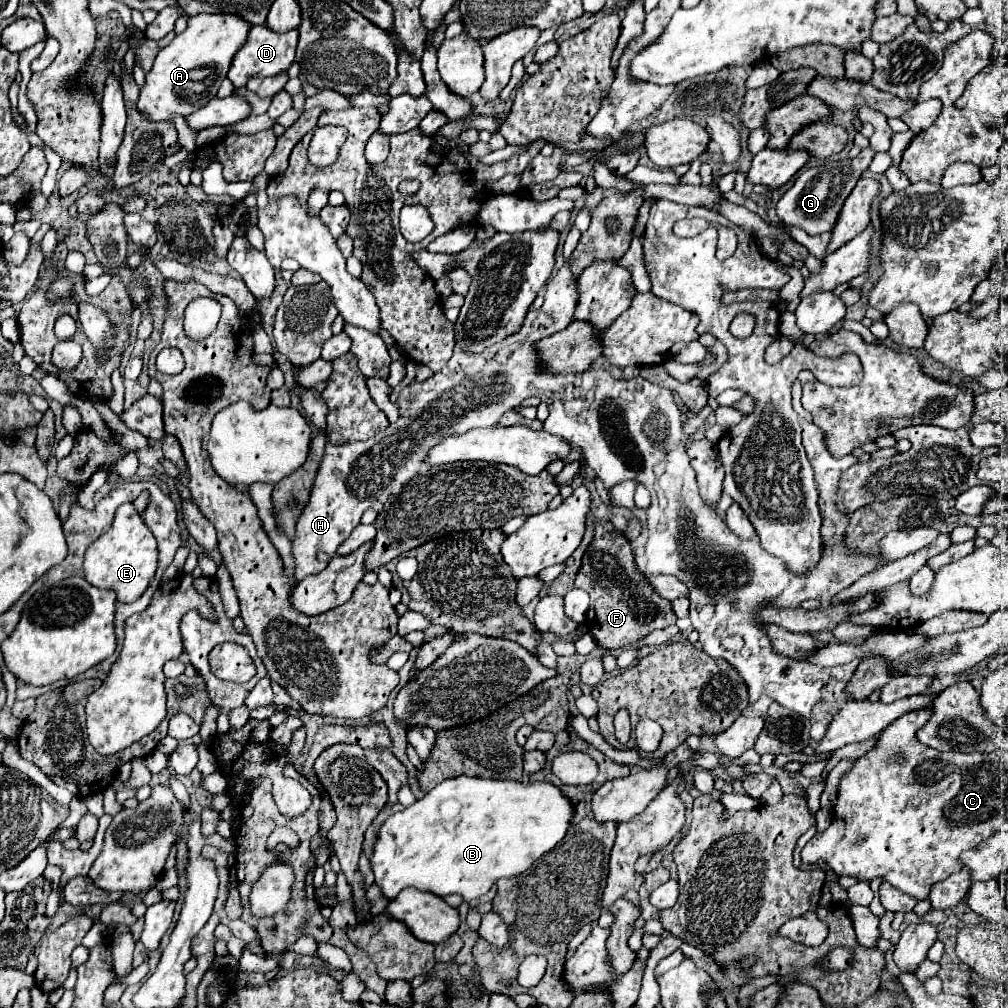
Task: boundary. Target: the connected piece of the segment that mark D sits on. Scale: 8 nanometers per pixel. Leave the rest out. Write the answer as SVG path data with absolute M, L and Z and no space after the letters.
M267 25L251 27L247 42L231 61L231 68L227 77L232 81L235 88L239 88L242 87L242 84L245 86L251 77L271 77L271 75L279 75L279 71L287 71L291 67L291 63L295 61L297 39L299 39L297 29L287 31L287 33L275 33Z

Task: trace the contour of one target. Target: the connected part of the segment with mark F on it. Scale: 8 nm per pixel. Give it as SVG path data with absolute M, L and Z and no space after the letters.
M595 521L595 537L581 559L575 587L589 593L589 609L593 609L591 621L595 625L587 625L587 631L591 633L591 637L595 637L595 643L607 651L627 649L635 641L647 637L651 631L665 629L669 625L675 625L677 621L671 603L655 595L647 579L639 573L627 537L621 535L611 521Z

